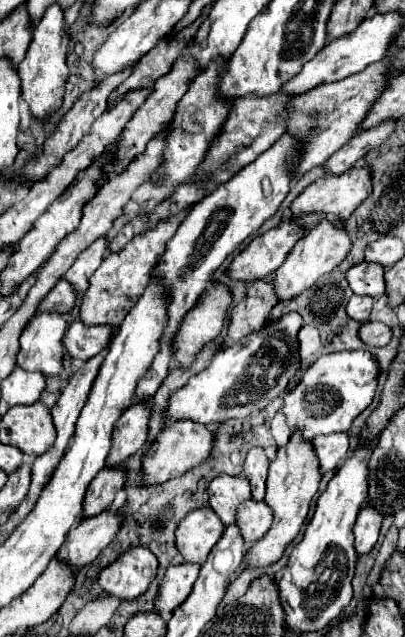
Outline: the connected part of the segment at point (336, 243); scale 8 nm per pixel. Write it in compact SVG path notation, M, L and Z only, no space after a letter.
M321 220L313 230L305 232L305 236L293 246L285 262L275 270L273 276L273 292L277 298L277 304L297 298L301 292L309 290L323 274L331 272L337 264L343 262L347 252L351 250L351 240L343 230L343 222L331 224L327 220Z

